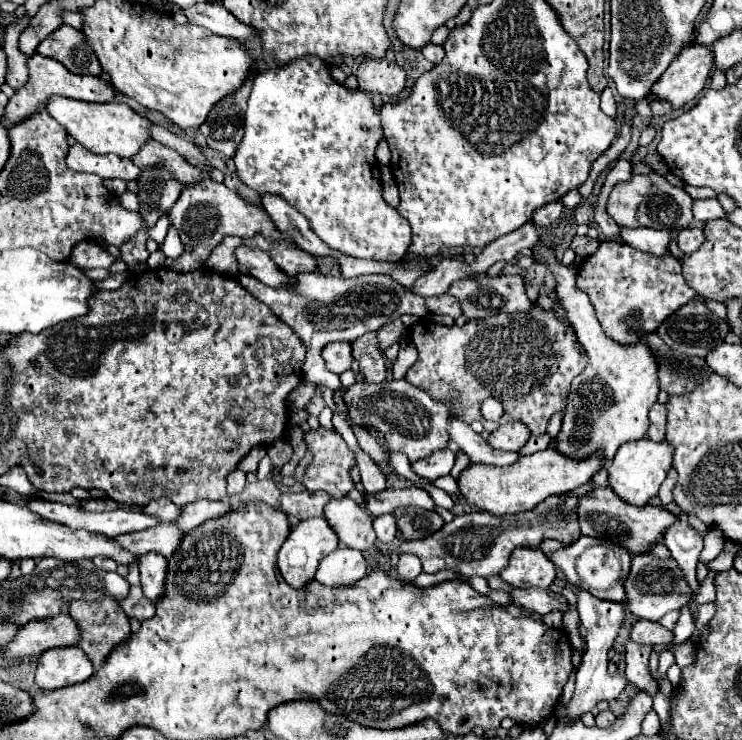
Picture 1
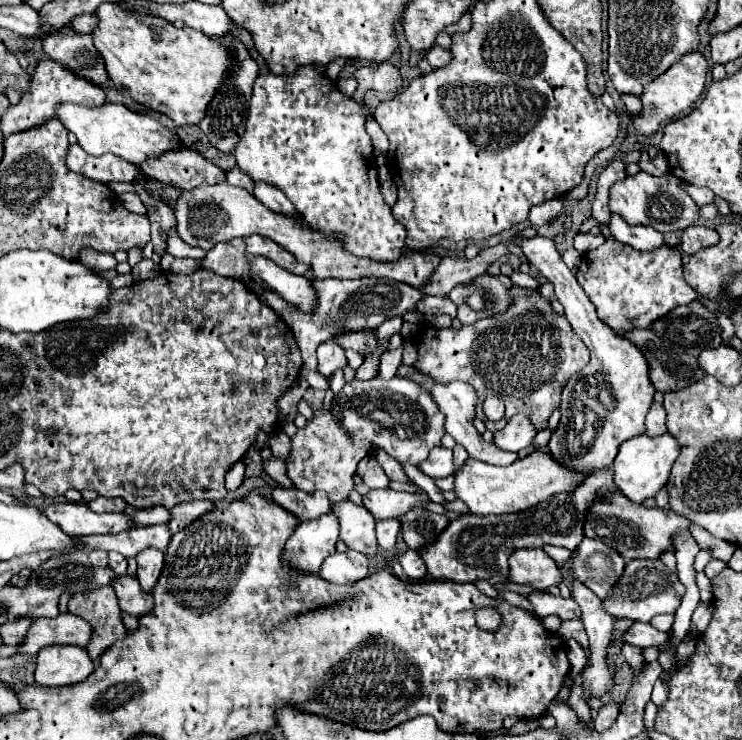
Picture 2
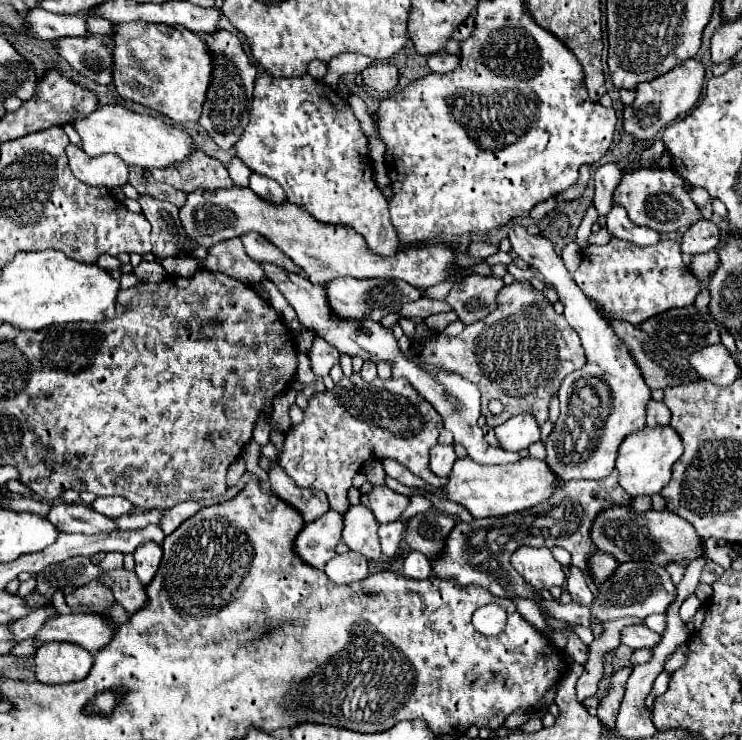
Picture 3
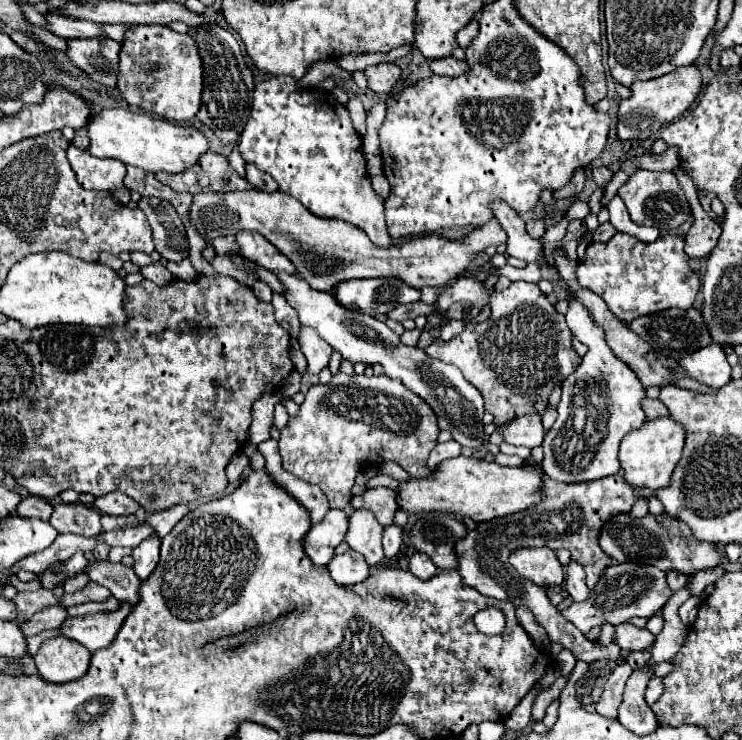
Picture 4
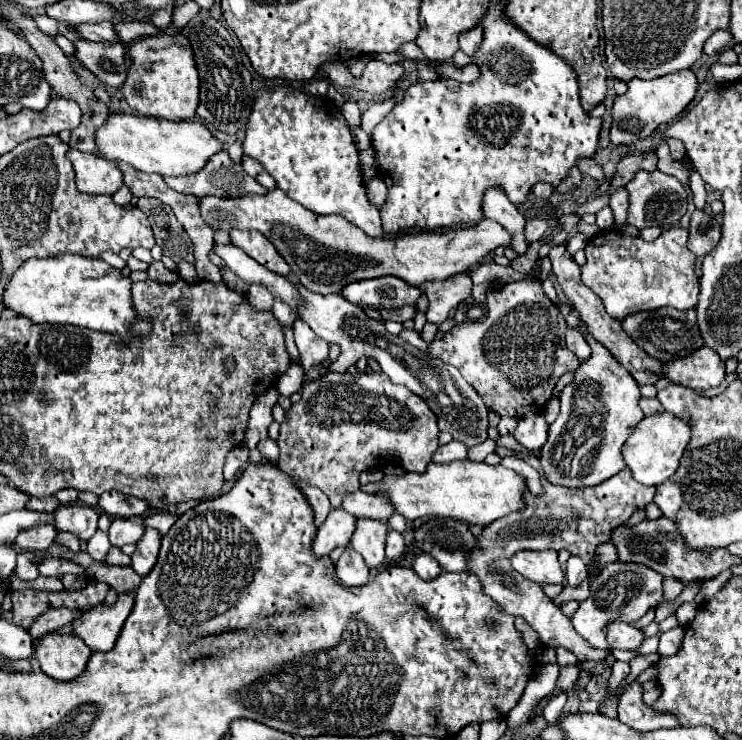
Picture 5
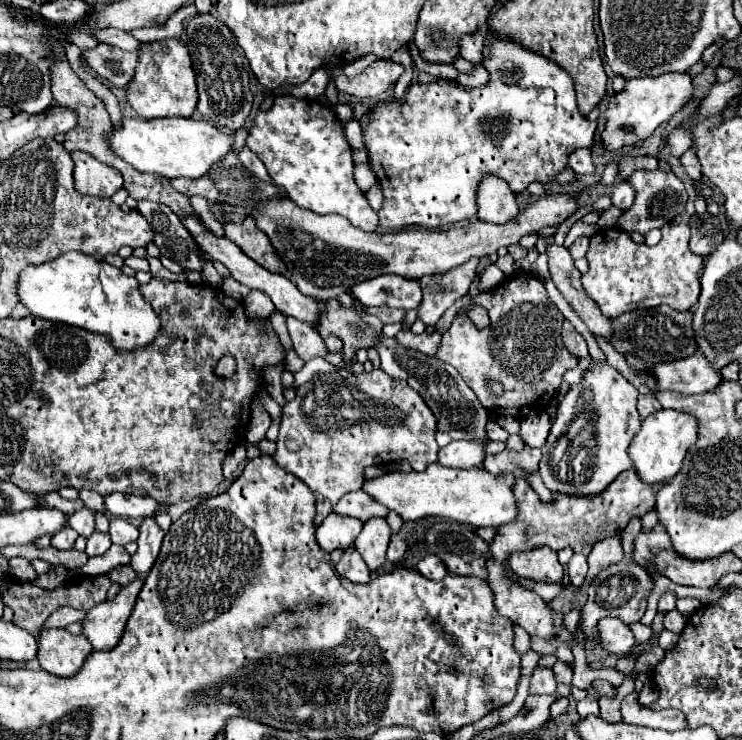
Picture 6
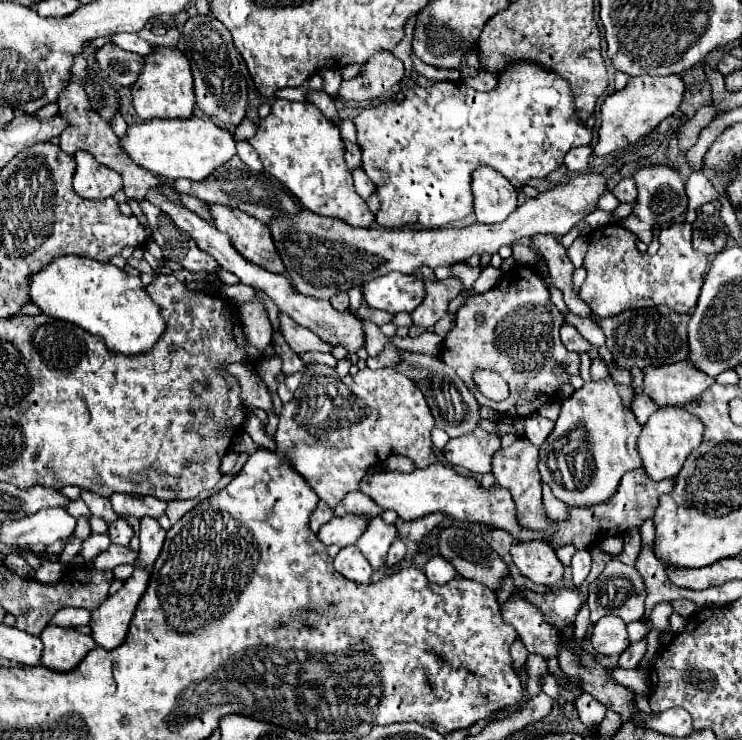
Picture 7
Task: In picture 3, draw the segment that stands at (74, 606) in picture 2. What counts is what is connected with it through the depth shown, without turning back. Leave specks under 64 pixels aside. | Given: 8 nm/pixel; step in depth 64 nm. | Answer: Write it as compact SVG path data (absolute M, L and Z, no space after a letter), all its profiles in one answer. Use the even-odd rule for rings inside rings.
M90 582L90 584L84 584L84 586L80 586L76 592L72 592L72 594L68 594L66 596L66 604L70 606L70 608L74 608L74 606L96 606L100 612L106 608L106 606L110 606L114 602L114 596L112 596L112 592L104 586L104 584L100 584L100 582Z

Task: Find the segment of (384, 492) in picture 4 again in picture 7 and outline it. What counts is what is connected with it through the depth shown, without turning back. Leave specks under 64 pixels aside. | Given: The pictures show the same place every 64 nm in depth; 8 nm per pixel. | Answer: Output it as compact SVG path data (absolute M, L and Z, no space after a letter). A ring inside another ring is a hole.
M350 492L336 508L334 514L336 516L344 516L344 514L368 514L368 516L378 516L382 512L382 508L378 508L378 504L374 500L370 500L368 496L364 496L362 492Z

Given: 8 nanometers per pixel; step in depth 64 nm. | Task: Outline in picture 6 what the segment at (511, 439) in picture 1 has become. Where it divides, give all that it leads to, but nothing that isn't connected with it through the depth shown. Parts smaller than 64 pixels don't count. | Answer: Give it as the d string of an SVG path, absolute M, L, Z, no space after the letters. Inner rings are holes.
M532 412L532 416L524 416L520 420L520 436L528 446L542 448L548 438L550 426L552 420L546 412Z

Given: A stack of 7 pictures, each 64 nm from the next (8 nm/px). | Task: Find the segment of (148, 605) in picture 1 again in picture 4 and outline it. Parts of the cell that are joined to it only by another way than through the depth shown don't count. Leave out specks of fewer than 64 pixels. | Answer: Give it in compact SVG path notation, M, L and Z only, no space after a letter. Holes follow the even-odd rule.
M92 560L92 562L88 562L86 574L92 582L104 584L112 592L112 596L118 598L120 602L136 604L140 578L134 574L132 568L126 568L122 564L110 562L110 560L106 560L106 562Z

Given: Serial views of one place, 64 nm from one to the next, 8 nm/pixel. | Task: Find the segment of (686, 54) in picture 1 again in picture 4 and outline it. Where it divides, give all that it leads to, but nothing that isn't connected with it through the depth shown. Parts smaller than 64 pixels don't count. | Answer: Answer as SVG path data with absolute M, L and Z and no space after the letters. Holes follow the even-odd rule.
M696 66L678 68L676 72L672 72L668 76L660 76L656 80L646 80L646 82L636 80L630 86L632 96L626 100L620 100L616 136L620 140L646 140L652 134L652 130L656 134L666 124L680 118L694 104L698 92L700 92L700 86L702 86L702 76Z

